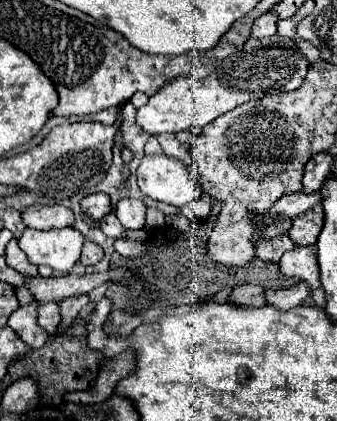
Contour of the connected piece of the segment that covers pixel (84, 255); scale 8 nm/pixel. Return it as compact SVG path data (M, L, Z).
M85 242L83 244L83 252L81 252L81 262L85 266L91 266L91 264L97 264L99 260L103 258L103 250L101 246L97 246L95 242Z

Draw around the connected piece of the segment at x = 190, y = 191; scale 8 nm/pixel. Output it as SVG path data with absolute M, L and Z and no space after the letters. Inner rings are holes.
M163 154L143 156L135 174L145 196L171 204L179 210L203 194L197 174L191 172L181 160Z

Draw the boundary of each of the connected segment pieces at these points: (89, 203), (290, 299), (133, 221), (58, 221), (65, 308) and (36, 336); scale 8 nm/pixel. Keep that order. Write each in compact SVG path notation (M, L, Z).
M89 194L87 198L81 200L81 210L87 214L91 220L101 222L109 212L111 212L111 202L107 194Z
M299 282L297 286L285 288L285 290L265 290L265 300L267 300L267 304L285 312L285 310L299 306L309 296L309 292L311 292L309 284Z
M121 198L115 210L119 222L127 230L141 230L145 226L145 204L135 198Z
M35 204L23 212L23 224L39 230L51 230L51 228L71 228L75 224L75 214L73 210L53 204L53 206L43 206Z
M83 294L83 296L73 296L71 300L61 300L61 302L57 302L59 308L61 308L61 316L63 316L63 320L61 320L57 332L63 332L63 330L73 322L73 318L79 314L79 310L81 310L87 302L89 302L89 296L87 296L87 294Z
M27 304L15 310L9 318L9 326L31 346L41 348L47 340L47 332L37 324L37 304Z

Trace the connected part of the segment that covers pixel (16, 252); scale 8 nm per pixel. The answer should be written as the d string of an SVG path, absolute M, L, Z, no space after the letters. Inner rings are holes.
M11 240L11 242L7 244L7 250L5 250L5 262L7 262L7 266L11 266L11 268L17 270L17 272L21 272L23 276L29 276L29 278L39 276L37 266L31 264L31 262L27 260L25 252L17 246L17 240Z

